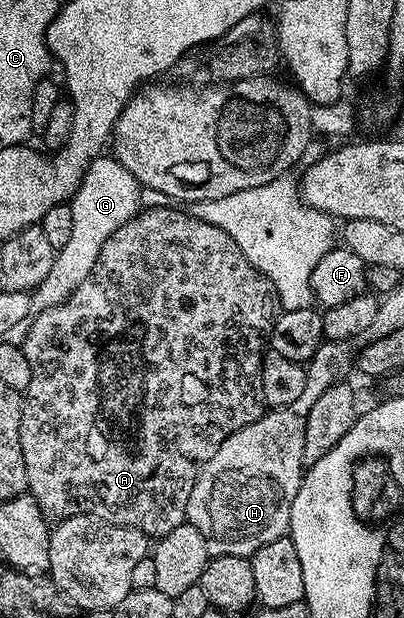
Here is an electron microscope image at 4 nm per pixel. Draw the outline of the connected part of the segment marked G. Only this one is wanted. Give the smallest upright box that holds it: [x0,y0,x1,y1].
[31,155,143,313]

